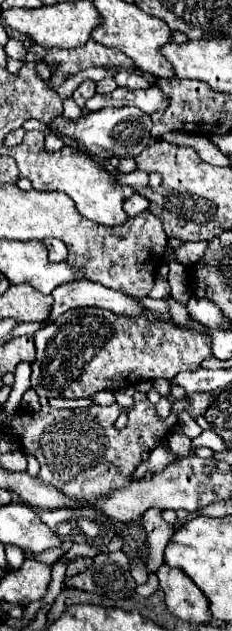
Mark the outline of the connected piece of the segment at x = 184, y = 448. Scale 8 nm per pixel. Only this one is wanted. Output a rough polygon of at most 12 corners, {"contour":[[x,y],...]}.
{"contour":[[184,433],[170,435],[170,447],[178,457],[190,451],[190,437]]}

